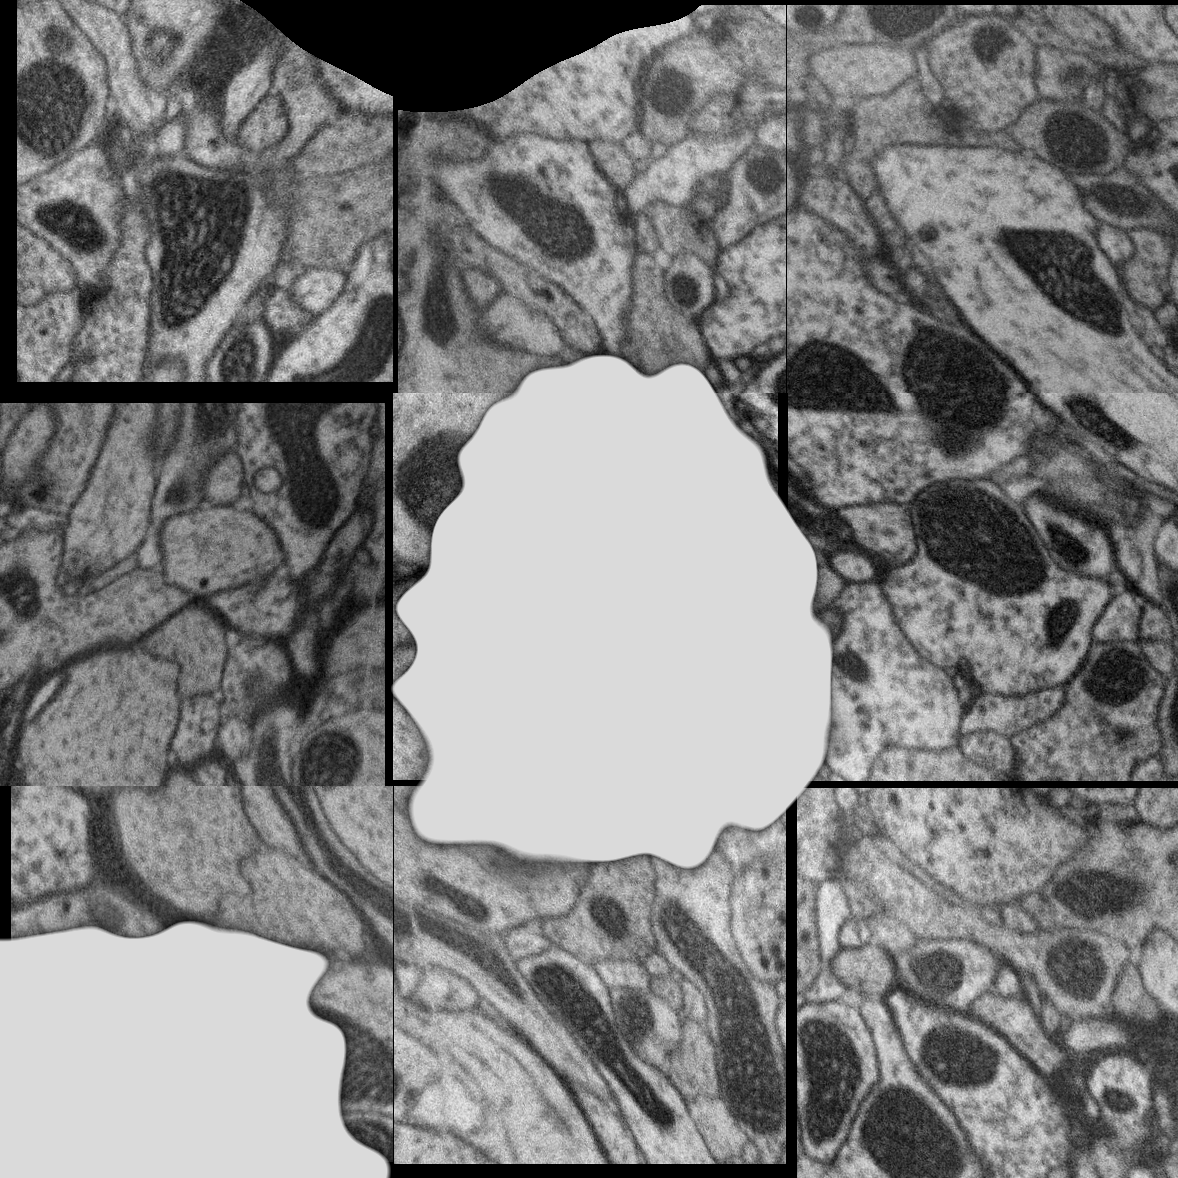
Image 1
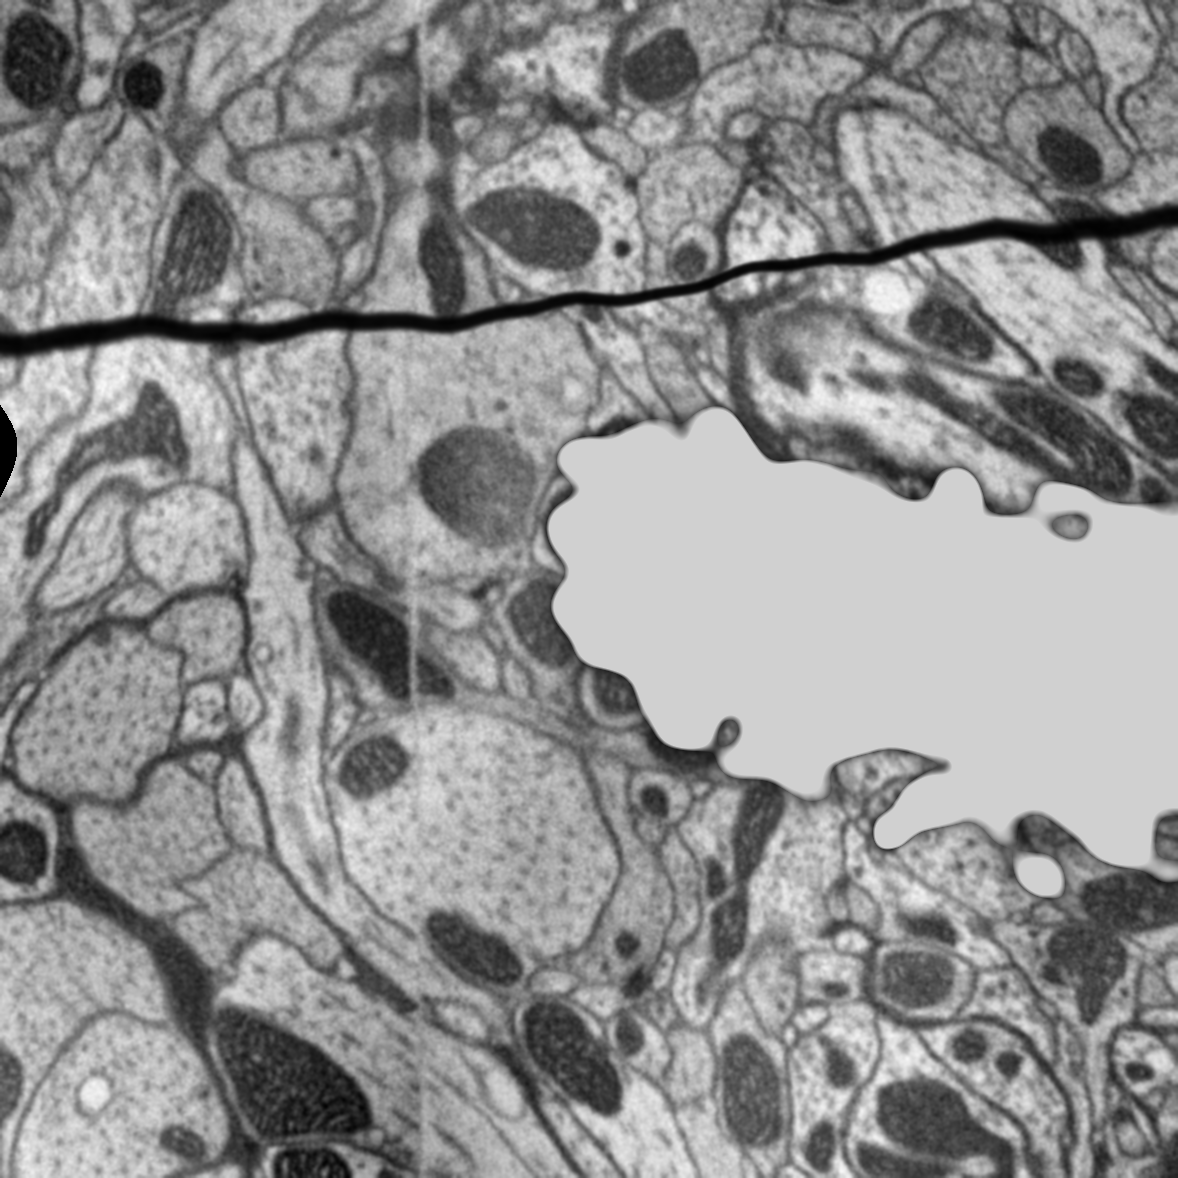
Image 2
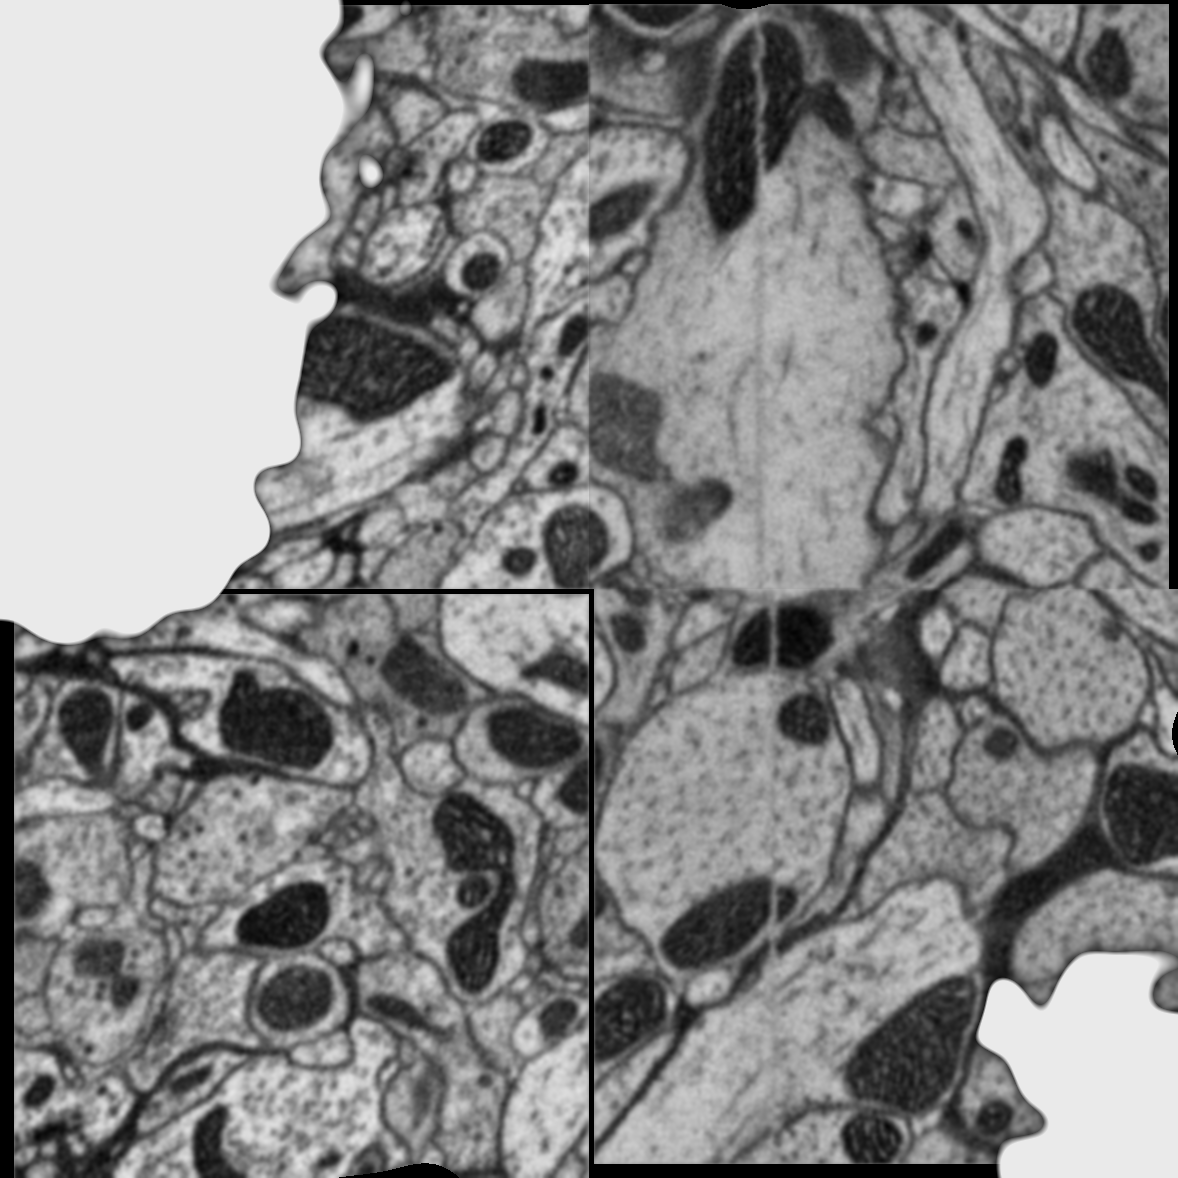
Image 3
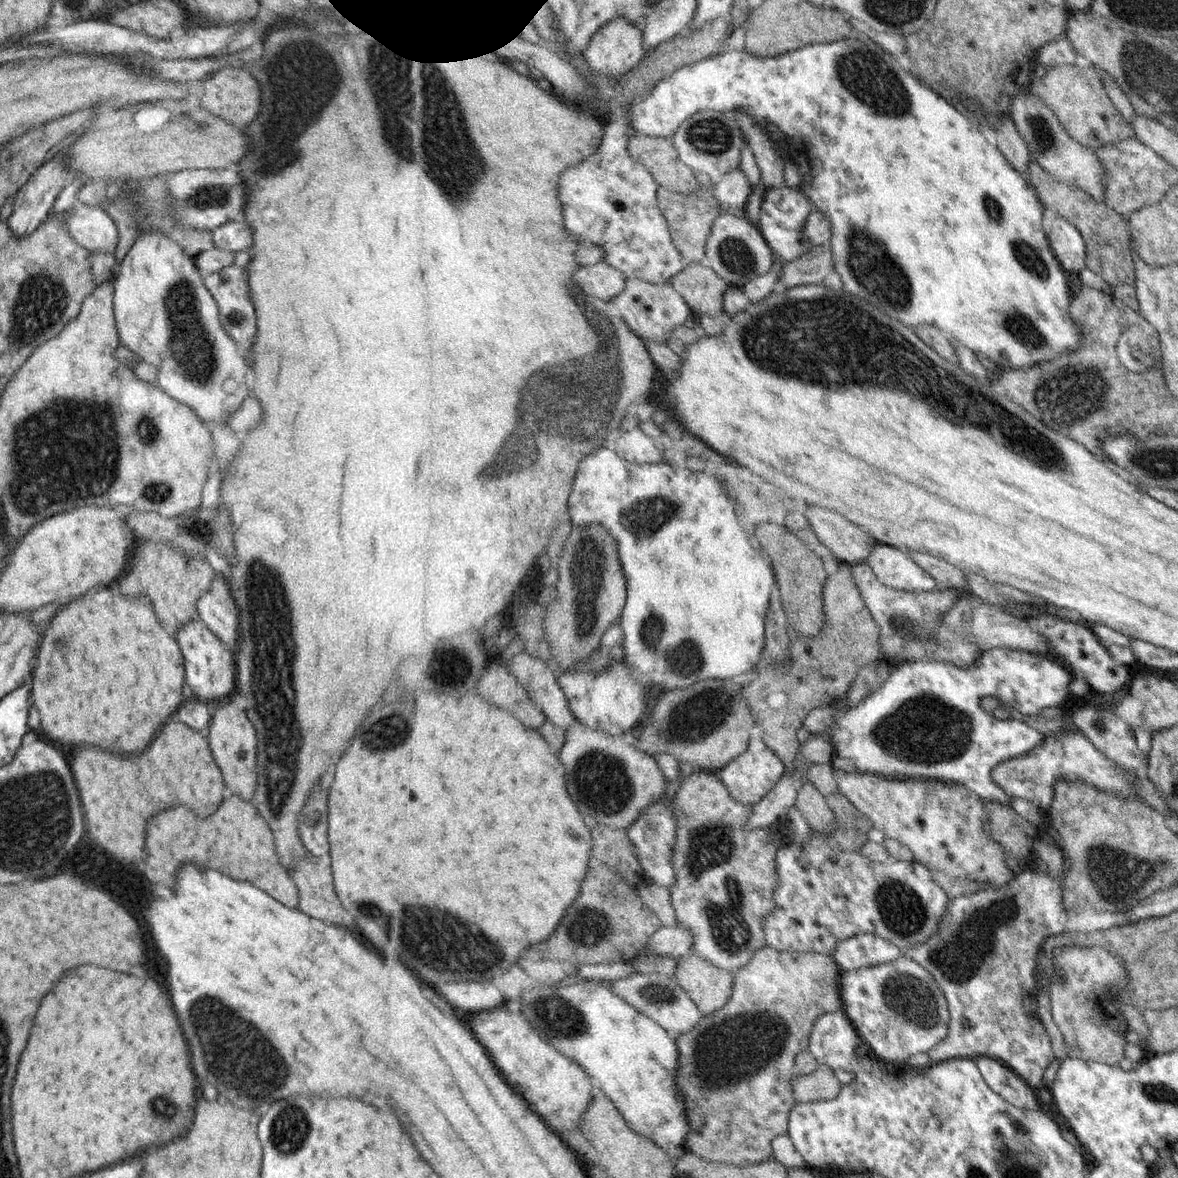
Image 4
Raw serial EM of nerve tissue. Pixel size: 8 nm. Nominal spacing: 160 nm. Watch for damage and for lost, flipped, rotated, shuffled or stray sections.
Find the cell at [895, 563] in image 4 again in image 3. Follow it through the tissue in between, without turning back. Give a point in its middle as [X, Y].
[297, 579]

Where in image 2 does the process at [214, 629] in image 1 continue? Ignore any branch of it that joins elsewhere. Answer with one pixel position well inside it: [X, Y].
[210, 627]

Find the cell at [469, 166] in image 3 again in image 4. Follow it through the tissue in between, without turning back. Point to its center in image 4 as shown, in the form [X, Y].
[733, 188]

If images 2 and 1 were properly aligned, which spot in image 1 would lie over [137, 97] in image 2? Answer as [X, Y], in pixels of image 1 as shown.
[146, 119]

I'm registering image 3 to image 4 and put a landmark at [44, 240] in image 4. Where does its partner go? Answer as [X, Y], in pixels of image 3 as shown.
[1115, 259]

